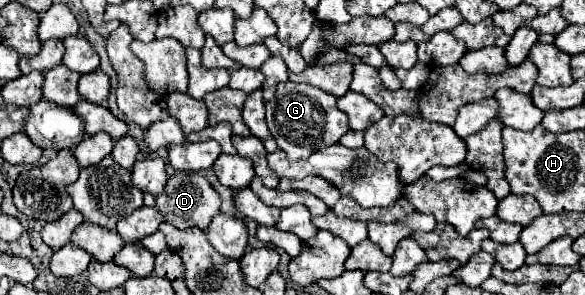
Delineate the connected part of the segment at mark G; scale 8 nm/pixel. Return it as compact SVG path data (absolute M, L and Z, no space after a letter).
M280 83L274 97L266 103L266 125L276 139L278 147L286 151L290 161L306 159L316 149L330 147L340 141L340 137L350 129L346 115L336 107L336 97L324 93L322 89L310 87L306 83Z

